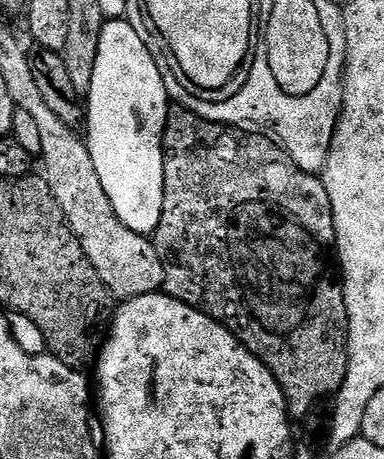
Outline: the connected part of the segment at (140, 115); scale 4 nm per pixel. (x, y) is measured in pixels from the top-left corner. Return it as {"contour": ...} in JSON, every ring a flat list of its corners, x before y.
{"contour":[[109,19,102,30,102,38,98,38,98,58,94,62,94,82,90,82,90,90,86,93,86,127,88,126,86,143,90,150,90,158,94,158,94,170,98,170,98,182,102,182,102,190,106,190,106,198,110,198,110,206,114,206,114,214,118,214,118,218,122,218,122,222,126,226,130,226,130,230,147,237,151,237,155,233,156,227,160,225,160,219,162,218,164,127,166,126,169,107,170,97,164,85,162,74,146,46,146,42,142,42,142,38,138,38,138,30,134,30,134,26,128,23,127,19]]}

